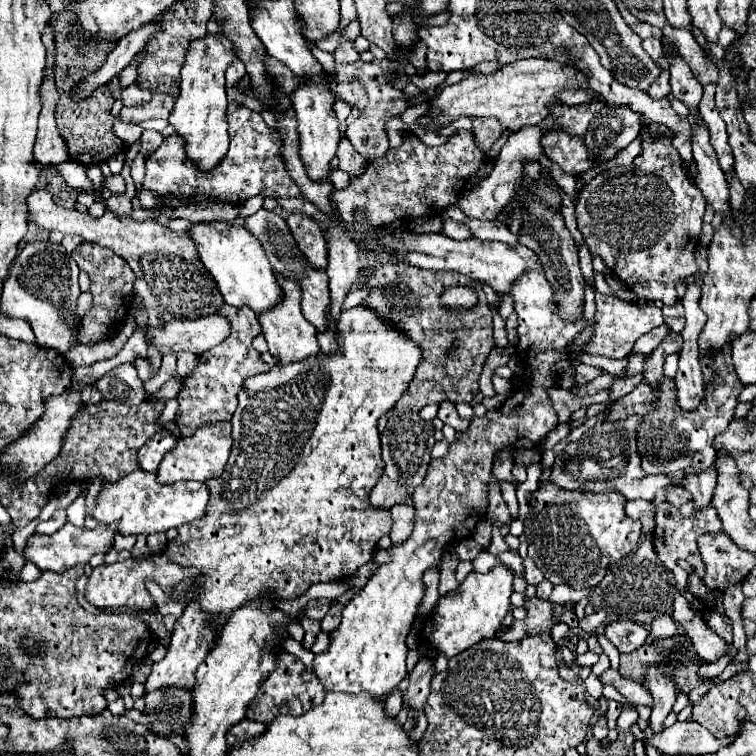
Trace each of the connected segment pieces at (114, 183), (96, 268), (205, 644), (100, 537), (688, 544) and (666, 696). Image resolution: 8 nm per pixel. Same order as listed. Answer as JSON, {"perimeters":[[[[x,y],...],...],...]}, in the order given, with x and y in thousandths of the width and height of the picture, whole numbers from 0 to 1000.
{"perimeters":[[[[146,230],[140,235],[140,243],[143,243],[143,251],[151,257],[151,259],[159,259],[167,254],[167,243],[164,243],[164,235],[159,230]]],[[[108,320],[98,333],[95,341],[101,344],[103,354],[111,357],[119,365],[119,389],[122,389],[122,407],[108,418],[108,429],[103,434],[103,452],[106,455],[127,455],[132,450],[140,450],[148,434],[148,426],[161,426],[169,405],[177,394],[175,376],[177,376],[177,360],[169,354],[167,344],[161,344],[156,336],[146,333],[146,328],[135,328],[130,323],[114,323]]],[[[251,796],[246,802],[243,812],[238,815],[238,820],[228,836],[228,847],[225,847],[220,870],[201,881],[201,889],[190,902],[190,918],[198,918],[212,910],[251,910],[257,905],[257,889],[267,878],[272,865],[280,860],[278,847],[286,847],[286,839],[288,839],[288,831],[280,831],[272,825],[275,817],[278,815],[272,815],[272,810],[267,810],[262,804],[262,796]]],[[[85,693],[77,704],[66,706],[66,709],[56,709],[56,706],[40,709],[34,714],[34,722],[32,722],[32,741],[48,746],[56,757],[61,757],[61,754],[85,757],[95,749],[114,746],[130,730],[143,730],[148,725],[151,709],[153,709],[153,704],[146,696],[143,698],[132,696],[132,698],[124,698],[124,701],[116,701],[116,698],[101,698],[95,693]]],[[[876,664],[870,672],[868,672],[868,698],[865,698],[865,725],[868,725],[868,730],[870,730],[870,735],[873,735],[873,741],[878,743],[878,738],[889,738],[892,743],[897,741],[897,738],[905,738],[905,741],[910,741],[918,751],[921,751],[921,757],[923,757],[923,762],[929,765],[931,759],[934,759],[934,754],[929,751],[929,741],[926,741],[926,735],[923,735],[923,722],[921,722],[921,712],[926,709],[926,706],[934,706],[934,704],[950,704],[955,696],[950,693],[950,680],[944,677],[944,675],[937,675],[937,672],[931,672],[931,675],[926,675],[926,677],[921,677],[921,680],[915,680],[913,685],[905,685],[899,677],[897,677],[897,672],[892,672],[889,667],[884,667],[884,664]]],[[[860,878],[849,907],[862,918],[862,944],[857,950],[860,963],[865,971],[873,971],[878,966],[878,950],[886,944],[892,929],[894,929],[894,910],[884,894],[878,894],[870,886],[870,878]]]]}

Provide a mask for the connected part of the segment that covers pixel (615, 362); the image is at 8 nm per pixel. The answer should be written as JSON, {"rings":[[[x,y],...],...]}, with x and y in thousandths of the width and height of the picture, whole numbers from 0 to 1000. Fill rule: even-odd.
{"rings":[[[770,467],[767,474],[765,474],[765,481],[794,485],[800,492],[813,497],[824,499],[828,493],[831,475],[807,475],[798,471],[784,471],[780,468]]]}

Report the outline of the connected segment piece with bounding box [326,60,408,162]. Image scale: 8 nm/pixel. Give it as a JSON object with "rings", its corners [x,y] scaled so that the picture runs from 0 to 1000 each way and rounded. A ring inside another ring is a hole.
{"rings":[[[471,79],[466,85],[444,85],[439,95],[431,95],[431,108],[444,130],[460,135],[463,143],[474,143],[476,148],[474,159],[460,167],[460,185],[466,188],[468,198],[487,214],[508,206],[516,194],[509,164],[519,153],[526,153],[540,143],[532,119],[519,114],[508,93],[497,82],[484,85],[479,79]]]}

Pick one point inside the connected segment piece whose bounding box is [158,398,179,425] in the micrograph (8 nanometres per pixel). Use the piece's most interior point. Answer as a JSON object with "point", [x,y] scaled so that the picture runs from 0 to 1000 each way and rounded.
{"point":[222,548]}

